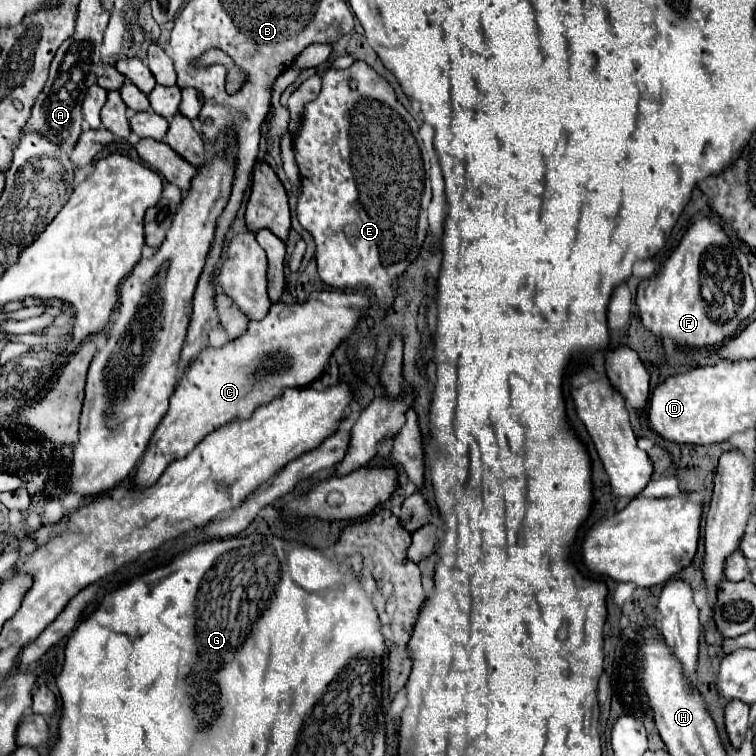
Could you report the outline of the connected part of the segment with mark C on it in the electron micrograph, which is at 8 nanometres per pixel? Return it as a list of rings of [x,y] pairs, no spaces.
[[[314,291],[306,303],[274,303],[268,315],[262,321],[250,321],[248,329],[234,341],[228,341],[222,347],[204,349],[198,359],[190,363],[184,371],[180,383],[176,385],[170,397],[170,409],[158,429],[154,431],[150,445],[136,469],[134,485],[136,489],[146,489],[158,481],[162,471],[176,459],[188,455],[194,445],[198,445],[212,431],[232,423],[234,419],[250,419],[252,413],[276,397],[282,395],[288,387],[306,387],[316,381],[328,367],[332,351],[350,335],[358,317],[368,307],[368,297],[362,293],[344,293],[344,291]]]

